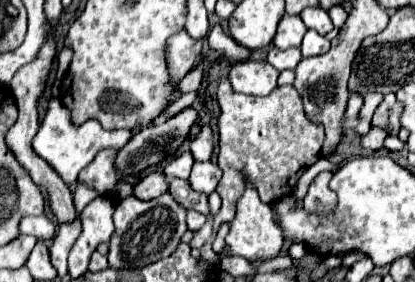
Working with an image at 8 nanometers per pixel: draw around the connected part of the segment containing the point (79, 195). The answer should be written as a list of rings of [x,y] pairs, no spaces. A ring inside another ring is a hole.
[[[76,184],[76,190],[74,190],[74,202],[76,202],[76,210],[78,212],[82,212],[82,208],[88,204],[88,202],[92,202],[94,198],[98,196],[98,192],[94,190],[94,188],[90,188],[90,186],[86,186],[86,184]]]

